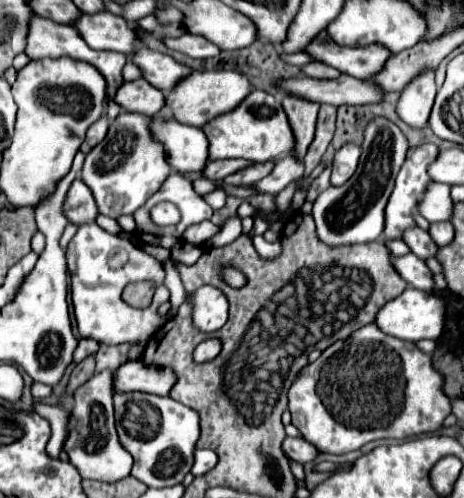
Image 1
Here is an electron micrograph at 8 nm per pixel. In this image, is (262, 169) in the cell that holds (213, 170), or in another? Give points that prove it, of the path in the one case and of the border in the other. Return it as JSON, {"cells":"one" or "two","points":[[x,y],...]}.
{"cells":"two","points":[[223,181],[227,176],[230,176],[231,174],[238,172],[239,170],[245,169],[252,163]]}

